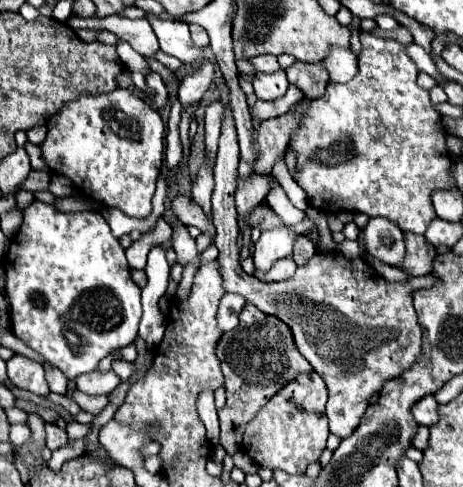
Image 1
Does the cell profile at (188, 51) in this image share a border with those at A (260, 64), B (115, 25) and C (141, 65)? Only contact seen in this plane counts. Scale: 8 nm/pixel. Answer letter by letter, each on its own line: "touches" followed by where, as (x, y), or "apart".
A: apart
B: touches (154, 32)
C: apart

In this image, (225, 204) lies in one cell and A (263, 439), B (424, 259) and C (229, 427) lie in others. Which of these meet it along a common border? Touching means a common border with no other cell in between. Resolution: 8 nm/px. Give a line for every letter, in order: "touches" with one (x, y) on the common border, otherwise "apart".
A: touches (327, 398)
B: touches (420, 275)
C: touches (291, 333)

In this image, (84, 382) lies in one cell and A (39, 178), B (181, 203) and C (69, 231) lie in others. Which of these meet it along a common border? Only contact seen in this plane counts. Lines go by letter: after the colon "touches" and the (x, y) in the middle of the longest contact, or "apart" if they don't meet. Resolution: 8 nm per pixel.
A: apart
B: apart
C: touches (85, 373)

